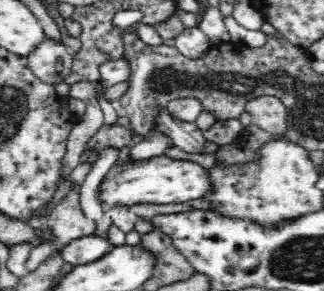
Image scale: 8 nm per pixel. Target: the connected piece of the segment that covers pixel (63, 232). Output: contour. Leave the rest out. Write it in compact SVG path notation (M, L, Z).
M80 163L68 176L68 192L66 196L51 210L47 224L51 227L52 238L49 241L37 246L31 252L29 260L26 262L28 274L35 272L43 263L46 263L54 253L58 252L63 246L66 246L71 240L84 236L95 235L96 225L92 220L88 220L80 207L81 186L89 173L91 167L89 163Z

